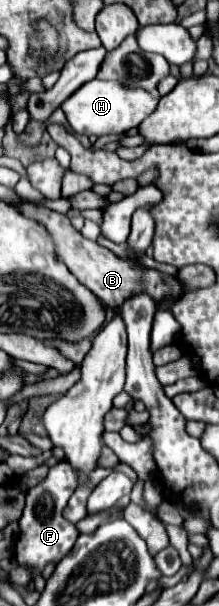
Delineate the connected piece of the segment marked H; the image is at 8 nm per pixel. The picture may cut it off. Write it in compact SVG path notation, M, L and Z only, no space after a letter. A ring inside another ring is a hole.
M93 79L77 89L77 101L67 99L61 109L67 117L67 123L77 135L121 135L123 131L137 127L153 109L157 107L157 97L145 89L129 89L115 81Z

